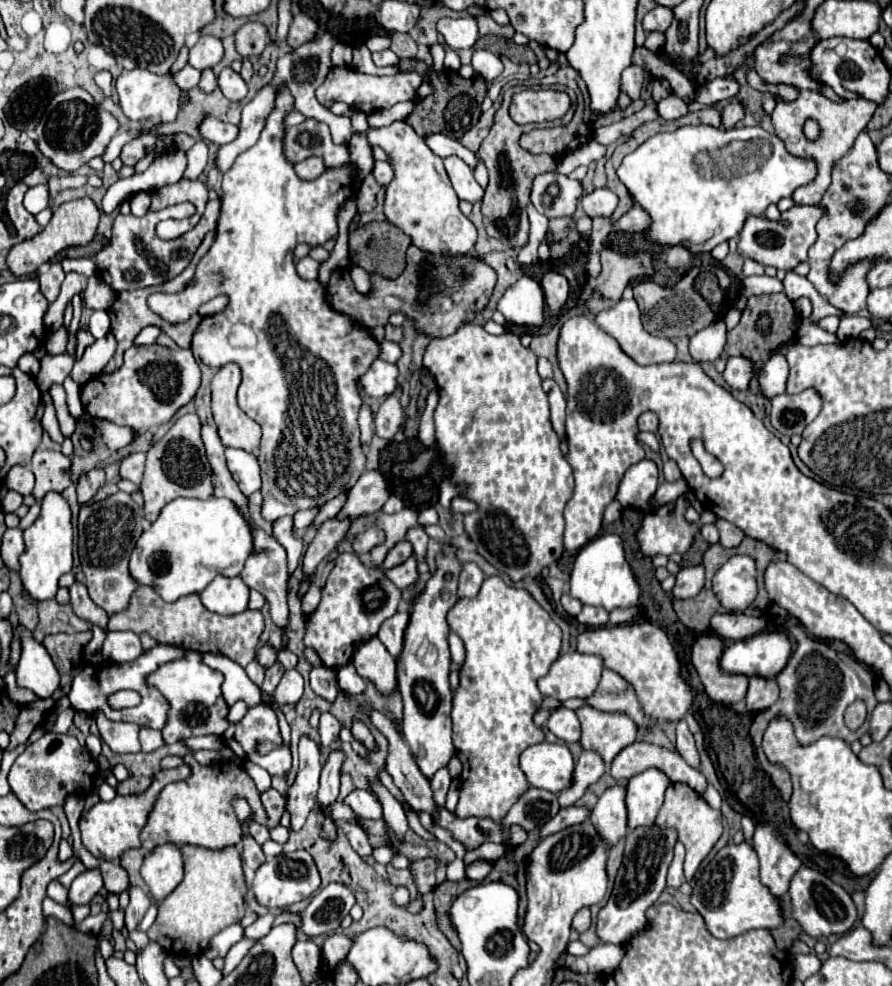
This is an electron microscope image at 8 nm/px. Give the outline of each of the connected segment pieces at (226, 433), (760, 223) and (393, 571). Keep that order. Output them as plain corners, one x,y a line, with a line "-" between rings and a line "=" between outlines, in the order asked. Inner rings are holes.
226,364
216,372
216,376
212,378
212,412
214,412
214,422
218,426
218,434
220,434
220,440
224,446
240,448
240,450
246,450
250,454
256,454
262,430
252,418
248,418
240,410
240,406
236,402
236,390
240,386
240,374
242,372
240,372
238,364
=
814,204
814,206
794,206
788,212
782,212
778,222
772,222
764,216
748,216
748,220
740,232
740,238
738,238
738,254
742,258
752,258
764,266
792,270
808,258
808,248
816,242
814,228
822,214
824,214
824,208
820,208
820,204
818,206
-
786,222
790,222
790,224
786,224
-
768,232
772,236
766,240
764,234
768,234
=
412,554
404,564
398,564
396,568
380,568
400,590
414,584
418,578
418,570
416,570
416,554

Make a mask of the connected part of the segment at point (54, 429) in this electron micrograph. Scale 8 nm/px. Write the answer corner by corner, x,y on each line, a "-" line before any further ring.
48,392
42,394
42,402
44,402
44,418
42,418
42,426
44,426
44,430
50,434
50,438
52,438
54,442
62,444
64,436
62,436
62,432
60,432
60,428
58,428
54,404
52,404
52,398
50,398

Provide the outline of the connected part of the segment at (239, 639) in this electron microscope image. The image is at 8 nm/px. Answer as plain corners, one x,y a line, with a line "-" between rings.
138,586
128,608
110,618
108,630
130,630
134,634
148,632
152,638
158,640
158,644
196,650
200,654
206,654
206,652
224,654
246,668
254,660
254,652
258,646
260,634
264,630
264,618
260,610
244,610
232,616
214,614
204,608
198,594
182,596
176,602
164,602
150,586

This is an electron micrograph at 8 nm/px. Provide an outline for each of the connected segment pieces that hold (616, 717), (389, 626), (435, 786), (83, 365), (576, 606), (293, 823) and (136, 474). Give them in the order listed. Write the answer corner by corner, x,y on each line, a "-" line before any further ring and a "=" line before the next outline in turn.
582,706
576,710
576,716
582,724
582,750
592,750
600,754
606,768
610,768
620,750
636,740
638,728
624,714
608,714
590,706
=
400,610
400,612
396,612
392,618
384,620
384,624
380,626
378,638
380,638
380,642
386,646
386,650
388,650
394,658
396,658
396,656
400,654
400,650
402,650
402,636
404,636
408,618
410,618
410,612
408,612
408,610
=
440,768
440,772
436,772
436,776
432,776
430,780
433,796
436,798
436,804
438,806
444,806
446,802
446,792
448,792
448,786
450,786
450,772
448,768
=
108,332
108,336
96,340
92,346
88,346
84,356
80,360
76,360
76,364
72,368
74,382
78,382
82,386
84,382
92,380
92,376
98,376
102,372
102,368
108,364
108,360
114,356
114,352
116,352
116,338
112,336
112,332
=
564,594
562,596
562,606
564,606
564,610
570,614
570,616
578,616
578,612
582,610
582,602
580,600
576,600
576,598
572,598
570,594
=
308,736
300,740
300,768
298,776
286,794
286,812
290,814
290,830
298,832
310,810
316,808
316,792
320,778
320,750
=
134,452
134,454
128,454
122,462
120,462
120,476
134,482
134,484
140,484
142,482
142,474
144,474
144,454
142,452

